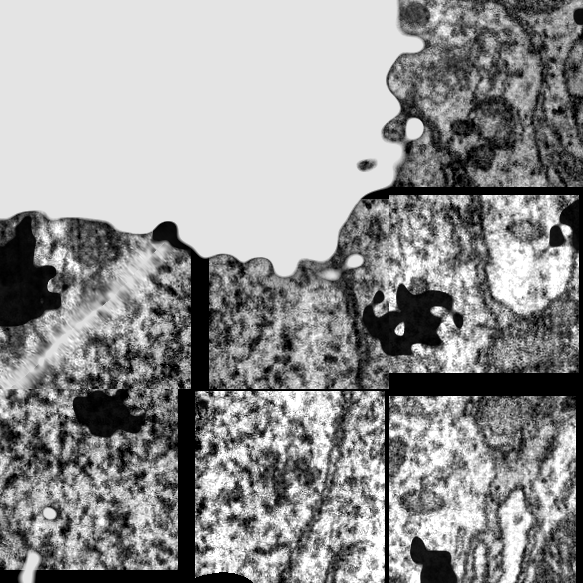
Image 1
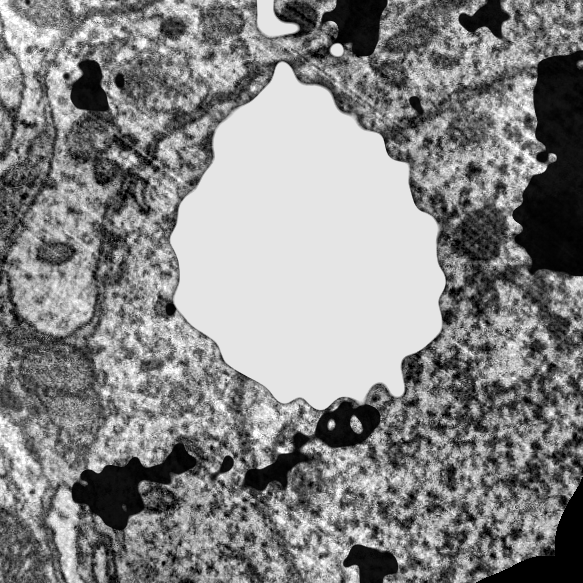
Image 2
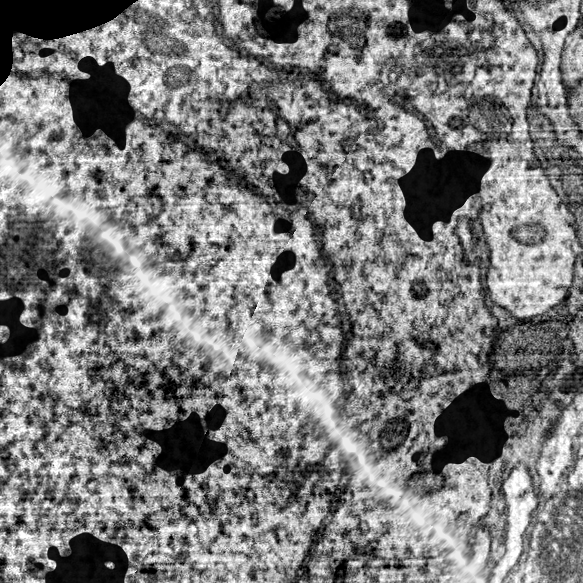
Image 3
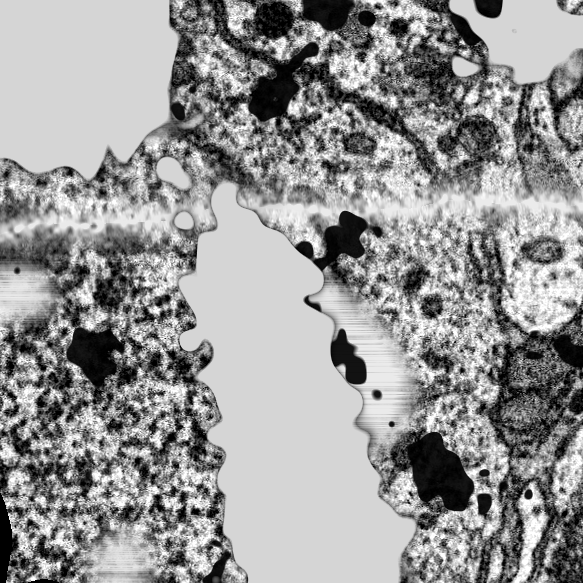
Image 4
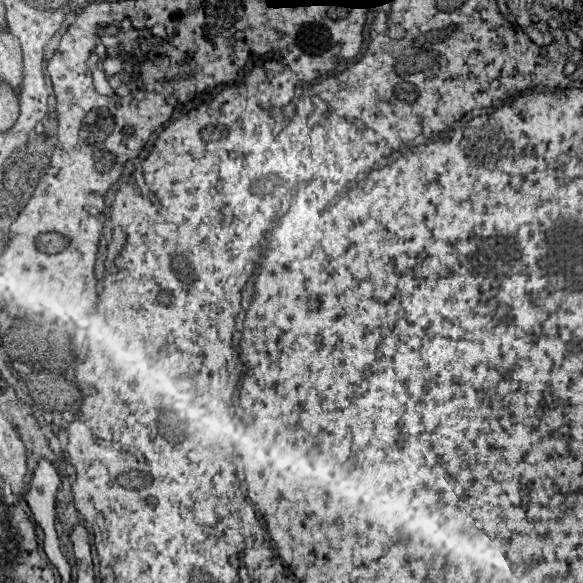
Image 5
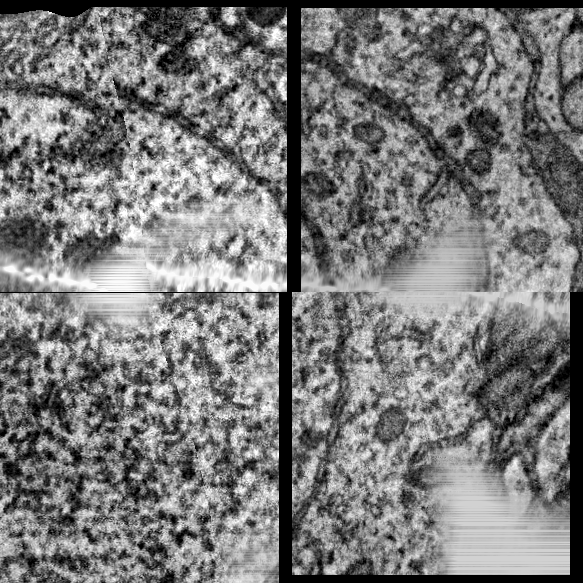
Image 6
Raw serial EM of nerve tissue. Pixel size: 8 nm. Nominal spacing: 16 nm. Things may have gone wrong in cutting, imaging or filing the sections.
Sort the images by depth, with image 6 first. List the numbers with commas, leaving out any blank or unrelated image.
6, 5, 4, 3, 2, 1

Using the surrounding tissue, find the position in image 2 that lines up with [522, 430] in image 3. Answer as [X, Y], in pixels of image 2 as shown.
[60, 449]

